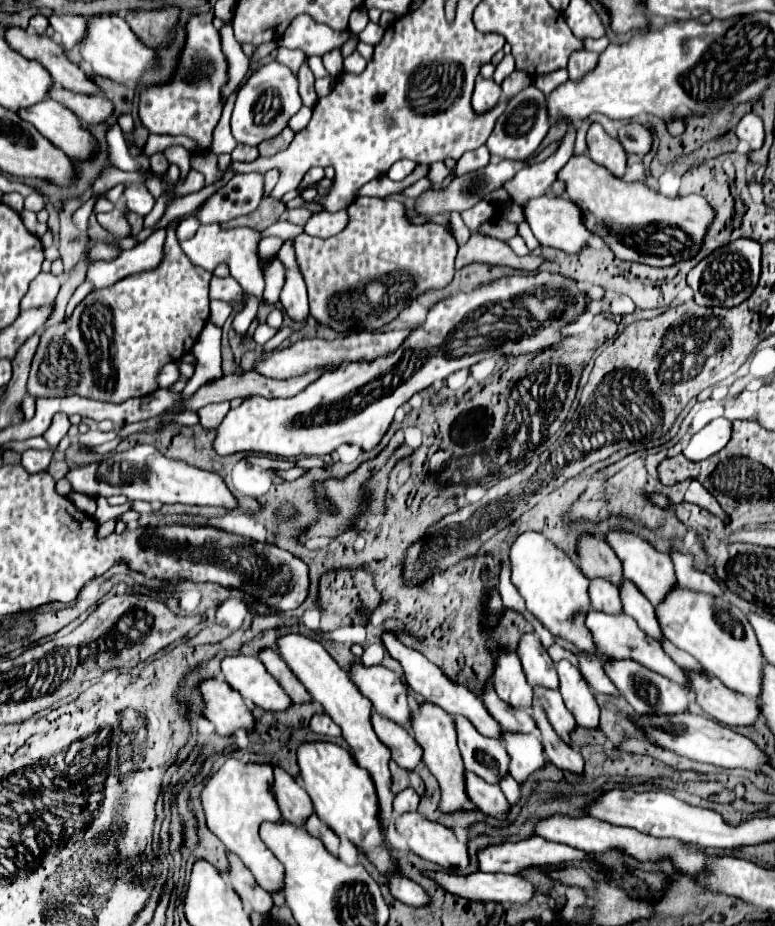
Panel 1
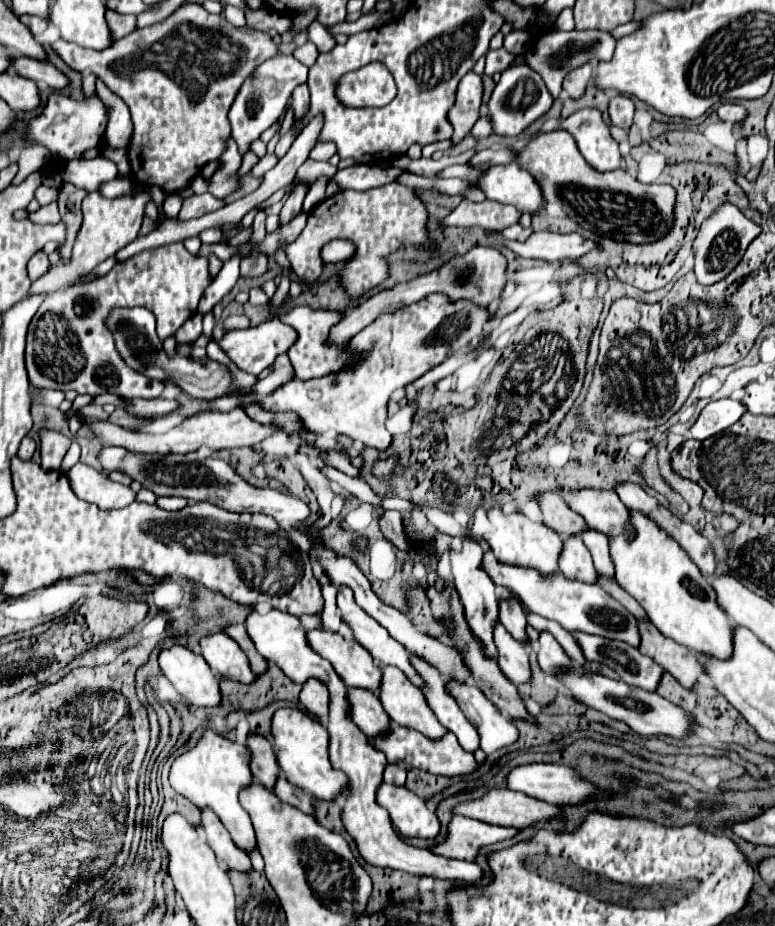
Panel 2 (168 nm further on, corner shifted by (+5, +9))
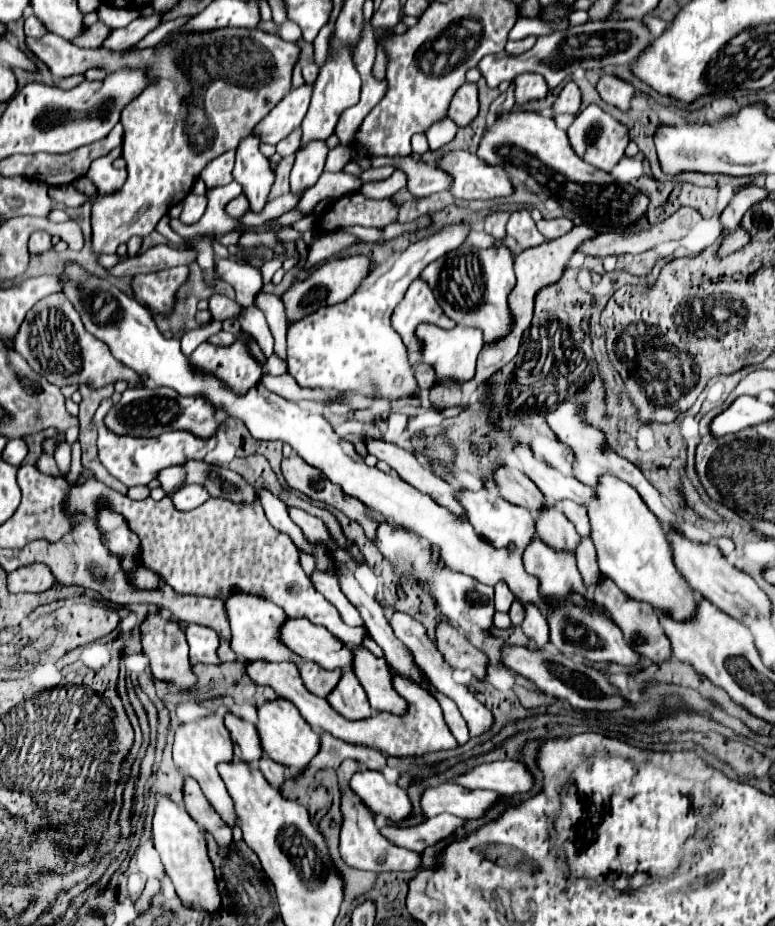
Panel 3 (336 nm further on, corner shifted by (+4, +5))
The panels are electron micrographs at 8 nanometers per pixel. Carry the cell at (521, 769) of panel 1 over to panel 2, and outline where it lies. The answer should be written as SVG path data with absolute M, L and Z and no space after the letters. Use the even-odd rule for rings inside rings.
M447 681L447 689L465 717L477 727L481 735L481 749L487 755L509 747L519 739L519 729L515 727L513 719L495 709L495 705L483 697L483 693L479 693L479 687Z

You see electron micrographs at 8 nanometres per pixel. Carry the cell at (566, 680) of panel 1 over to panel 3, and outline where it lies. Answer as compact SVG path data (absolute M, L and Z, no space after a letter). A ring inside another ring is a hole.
M522 603L524 607L524 621L522 621L522 631L534 639L540 645L548 643L548 623L544 621L544 615L540 613L538 605L534 603Z

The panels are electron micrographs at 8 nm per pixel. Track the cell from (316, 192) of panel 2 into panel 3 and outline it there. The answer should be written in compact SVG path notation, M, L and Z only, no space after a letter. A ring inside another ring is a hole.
M336 145L334 149L328 151L324 171L340 171L340 165L346 165L348 161L350 161L350 149L344 145Z

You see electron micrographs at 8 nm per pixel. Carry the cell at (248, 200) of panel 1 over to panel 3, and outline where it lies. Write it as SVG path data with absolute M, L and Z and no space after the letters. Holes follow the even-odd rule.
M296 127L296 129L290 133L290 137L282 139L282 141L276 145L276 153L280 153L282 157L288 157L288 155L296 153L296 149L300 147L300 139L302 139L302 131Z

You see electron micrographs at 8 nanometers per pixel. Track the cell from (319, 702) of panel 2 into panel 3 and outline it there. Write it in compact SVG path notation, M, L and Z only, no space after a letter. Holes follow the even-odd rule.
M312 661L300 663L300 675L302 675L306 689L318 697L326 697L328 691L336 687L336 681L340 681L340 673L342 673L340 669L326 671Z

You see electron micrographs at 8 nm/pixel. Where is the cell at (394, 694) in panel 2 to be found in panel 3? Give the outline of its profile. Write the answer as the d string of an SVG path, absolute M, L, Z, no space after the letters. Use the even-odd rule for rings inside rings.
M364 645L352 647L352 671L364 687L370 707L376 711L404 713L404 701L392 689L392 679L388 677L388 663L384 657L376 657Z

